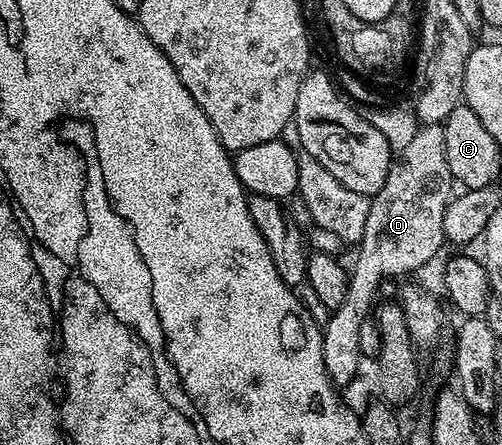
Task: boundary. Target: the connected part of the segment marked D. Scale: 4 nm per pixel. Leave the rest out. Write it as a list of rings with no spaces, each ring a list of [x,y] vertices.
[[[425,125],[417,128],[413,141],[402,150],[398,156],[393,160],[392,165],[388,168],[386,175],[386,183],[382,183],[382,187],[371,198],[372,206],[370,207],[370,215],[366,215],[366,231],[362,231],[362,239],[358,242],[358,249],[360,249],[360,262],[356,266],[351,266],[350,276],[348,278],[348,294],[346,295],[346,303],[342,303],[342,307],[331,310],[327,314],[328,322],[325,320],[322,325],[322,332],[324,338],[322,339],[322,359],[326,363],[326,375],[332,380],[333,386],[341,387],[340,385],[348,385],[356,377],[356,372],[360,369],[362,358],[360,355],[360,348],[358,347],[358,331],[362,327],[362,323],[369,320],[373,316],[374,306],[377,304],[378,290],[385,283],[391,282],[392,277],[404,277],[407,273],[412,273],[415,269],[420,269],[423,265],[428,264],[432,257],[439,251],[440,247],[446,243],[444,236],[444,219],[445,211],[448,210],[448,204],[454,195],[454,182],[450,175],[450,167],[447,166],[446,160],[446,145],[444,128],[441,125]]]

